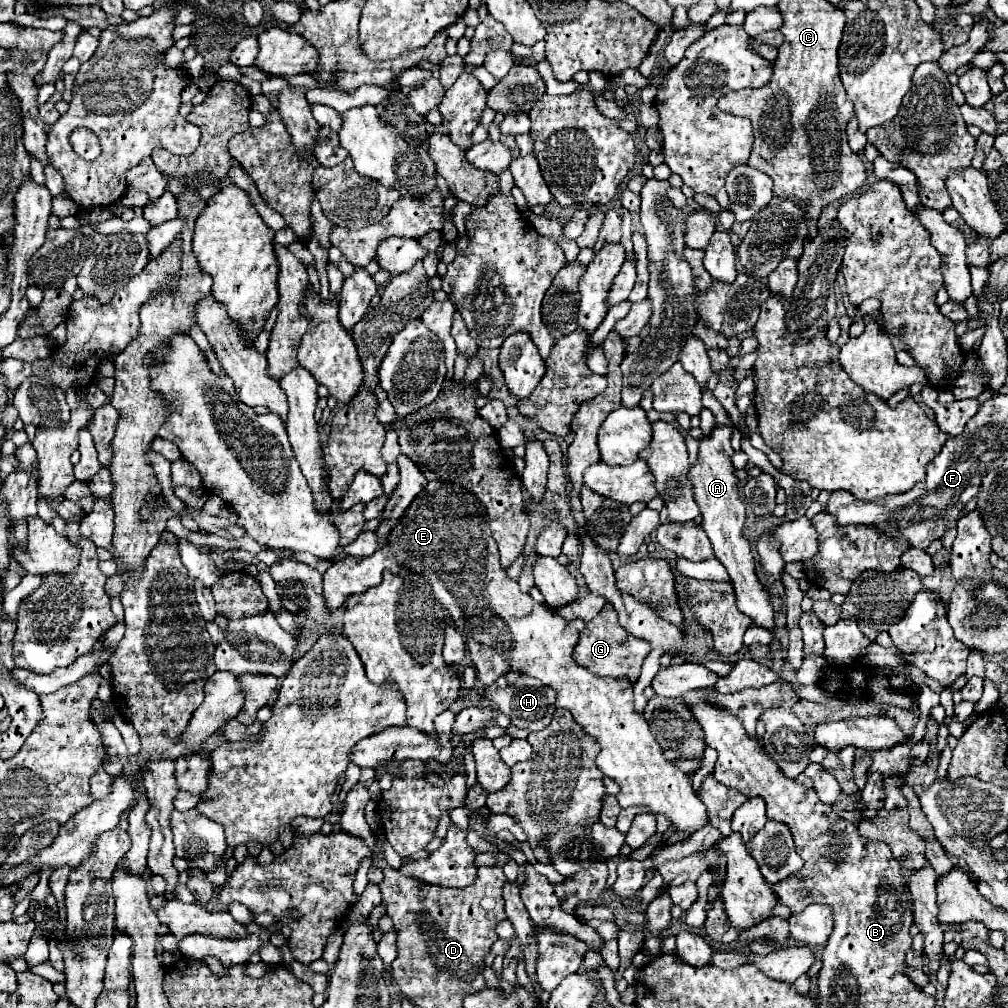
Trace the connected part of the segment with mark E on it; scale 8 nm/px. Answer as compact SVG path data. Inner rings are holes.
M428 482L398 524L392 526L388 542L382 548L368 558L348 556L336 560L324 572L328 608L336 610L346 604L350 594L364 592L370 584L380 584L384 570L420 576L430 586L434 600L440 600L454 622L472 620L466 646L472 662L480 668L482 684L490 686L504 672L520 670L554 688L556 708L570 710L574 722L600 744L602 750L596 756L596 766L620 786L616 798L622 808L644 806L654 816L666 816L674 832L694 834L708 824L706 808L694 794L688 774L664 758L664 750L658 746L646 720L634 710L628 680L602 678L578 666L572 660L578 634L554 610L524 594L518 582L510 580L500 568L498 546L488 526L486 508L472 492L452 482ZM464 608L470 608L470 616L468 610L466 614L462 612Z

